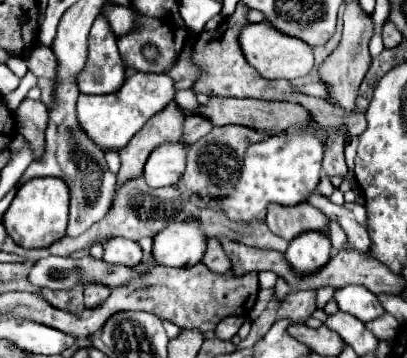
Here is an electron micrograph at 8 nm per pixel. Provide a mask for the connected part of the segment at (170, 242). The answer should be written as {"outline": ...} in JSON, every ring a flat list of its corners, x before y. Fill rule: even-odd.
{"outline":[[185,218,165,226,153,244,153,256,169,268,185,268,201,262,207,250,207,234,197,218]]}

